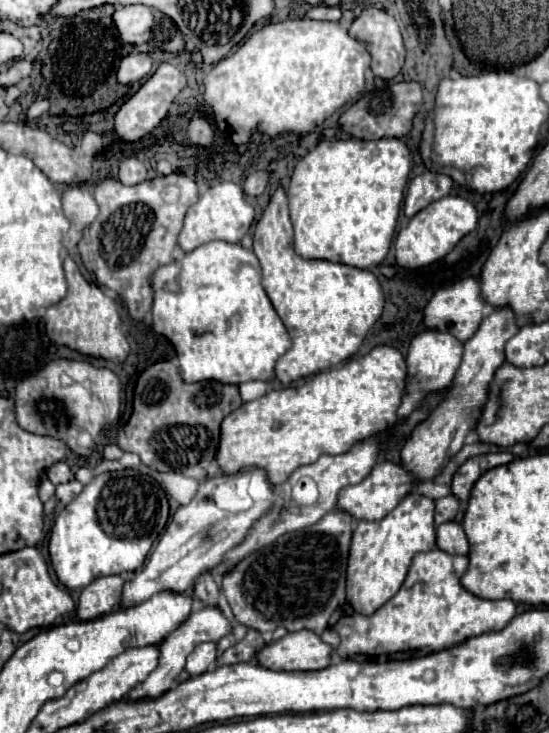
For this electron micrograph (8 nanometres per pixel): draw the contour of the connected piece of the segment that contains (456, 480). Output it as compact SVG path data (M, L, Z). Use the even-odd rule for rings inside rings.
M495 452L495 454L481 454L481 456L475 456L475 458L469 458L453 476L453 482L451 482L451 490L453 494L463 502L467 504L469 498L471 498L471 490L475 486L475 482L491 468L495 466L501 466L501 464L509 464L515 456L511 452Z

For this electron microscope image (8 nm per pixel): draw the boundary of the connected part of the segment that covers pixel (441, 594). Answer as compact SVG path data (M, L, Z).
M439 548L417 554L401 590L387 604L383 604L371 616L351 612L337 620L335 630L339 630L341 636L337 654L341 658L397 652L433 654L437 650L465 642L471 636L505 628L515 616L515 602L483 600L467 592L461 586L461 576L467 572L467 564L467 556L451 556Z

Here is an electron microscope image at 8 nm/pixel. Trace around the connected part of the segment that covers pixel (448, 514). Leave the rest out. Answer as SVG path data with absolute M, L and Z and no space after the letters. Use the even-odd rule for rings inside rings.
M447 496L447 498L439 498L435 500L435 524L443 524L443 522L451 522L459 510L459 500L455 496Z

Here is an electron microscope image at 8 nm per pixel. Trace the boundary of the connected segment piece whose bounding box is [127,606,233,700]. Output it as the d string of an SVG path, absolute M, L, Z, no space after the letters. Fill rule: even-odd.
M205 606L205 608L197 610L197 612L193 612L193 614L189 616L189 622L185 622L185 626L181 626L179 630L175 630L173 634L169 634L169 638L165 638L165 642L161 644L161 658L159 658L157 670L153 670L153 674L149 674L149 678L147 678L145 682L137 684L137 686L127 694L127 698L137 700L137 698L145 698L145 696L153 696L153 698L155 698L155 696L161 696L163 692L167 692L167 690L173 686L177 674L179 674L179 672L183 670L183 666L185 666L187 656L193 652L193 648L195 648L197 644L201 644L201 642L219 642L223 636L231 634L231 630L233 630L233 624L231 624L231 620L223 614L223 610L221 610L219 606Z

